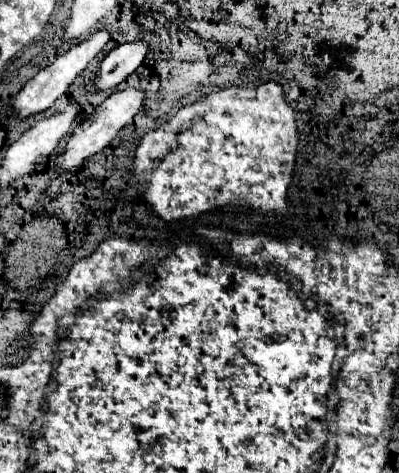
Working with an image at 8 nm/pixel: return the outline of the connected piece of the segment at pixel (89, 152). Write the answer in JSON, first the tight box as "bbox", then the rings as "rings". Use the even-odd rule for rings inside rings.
{"bbox":[51,88,143,174],"rings":[[[127,88],[123,92],[113,92],[105,102],[101,102],[89,116],[83,118],[83,122],[73,130],[71,138],[67,140],[65,148],[63,148],[63,154],[57,156],[55,164],[51,166],[51,170],[55,174],[69,174],[73,172],[75,168],[79,168],[83,164],[85,158],[101,152],[103,148],[107,148],[111,144],[111,140],[117,136],[117,132],[127,124],[131,122],[137,112],[141,110],[143,106],[143,92],[141,90],[135,90],[135,88]]]}

